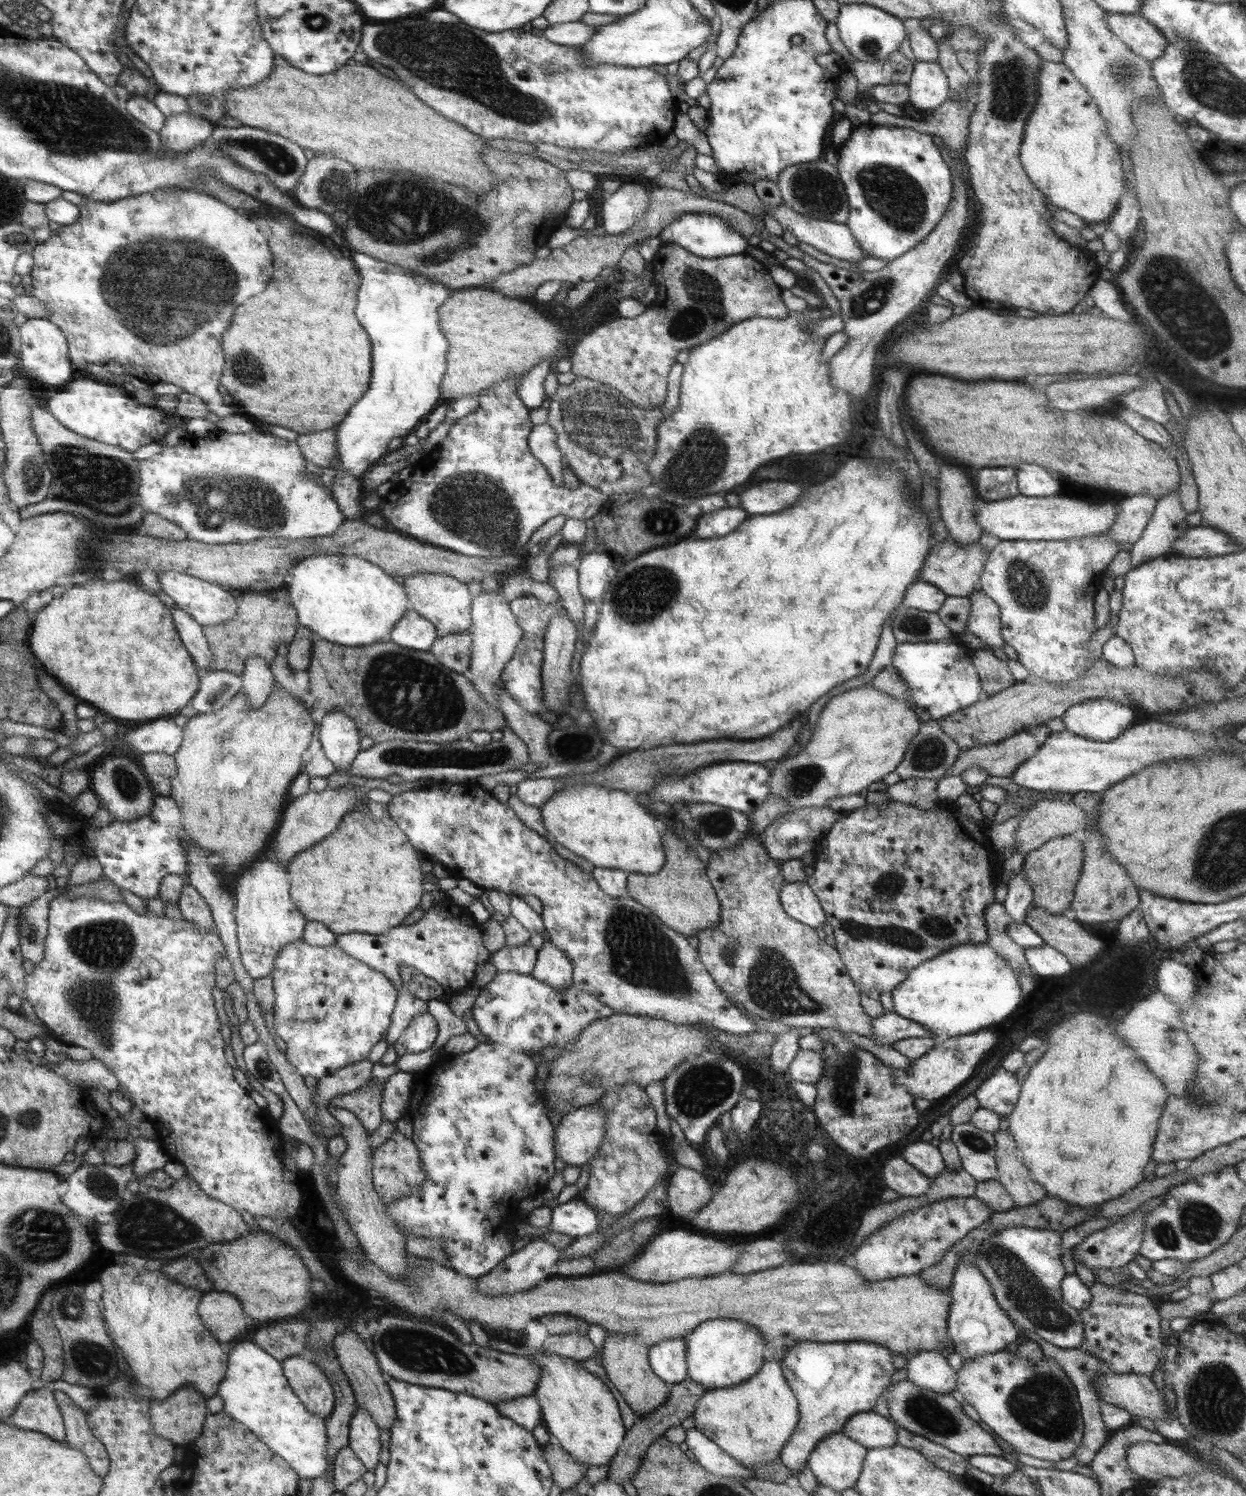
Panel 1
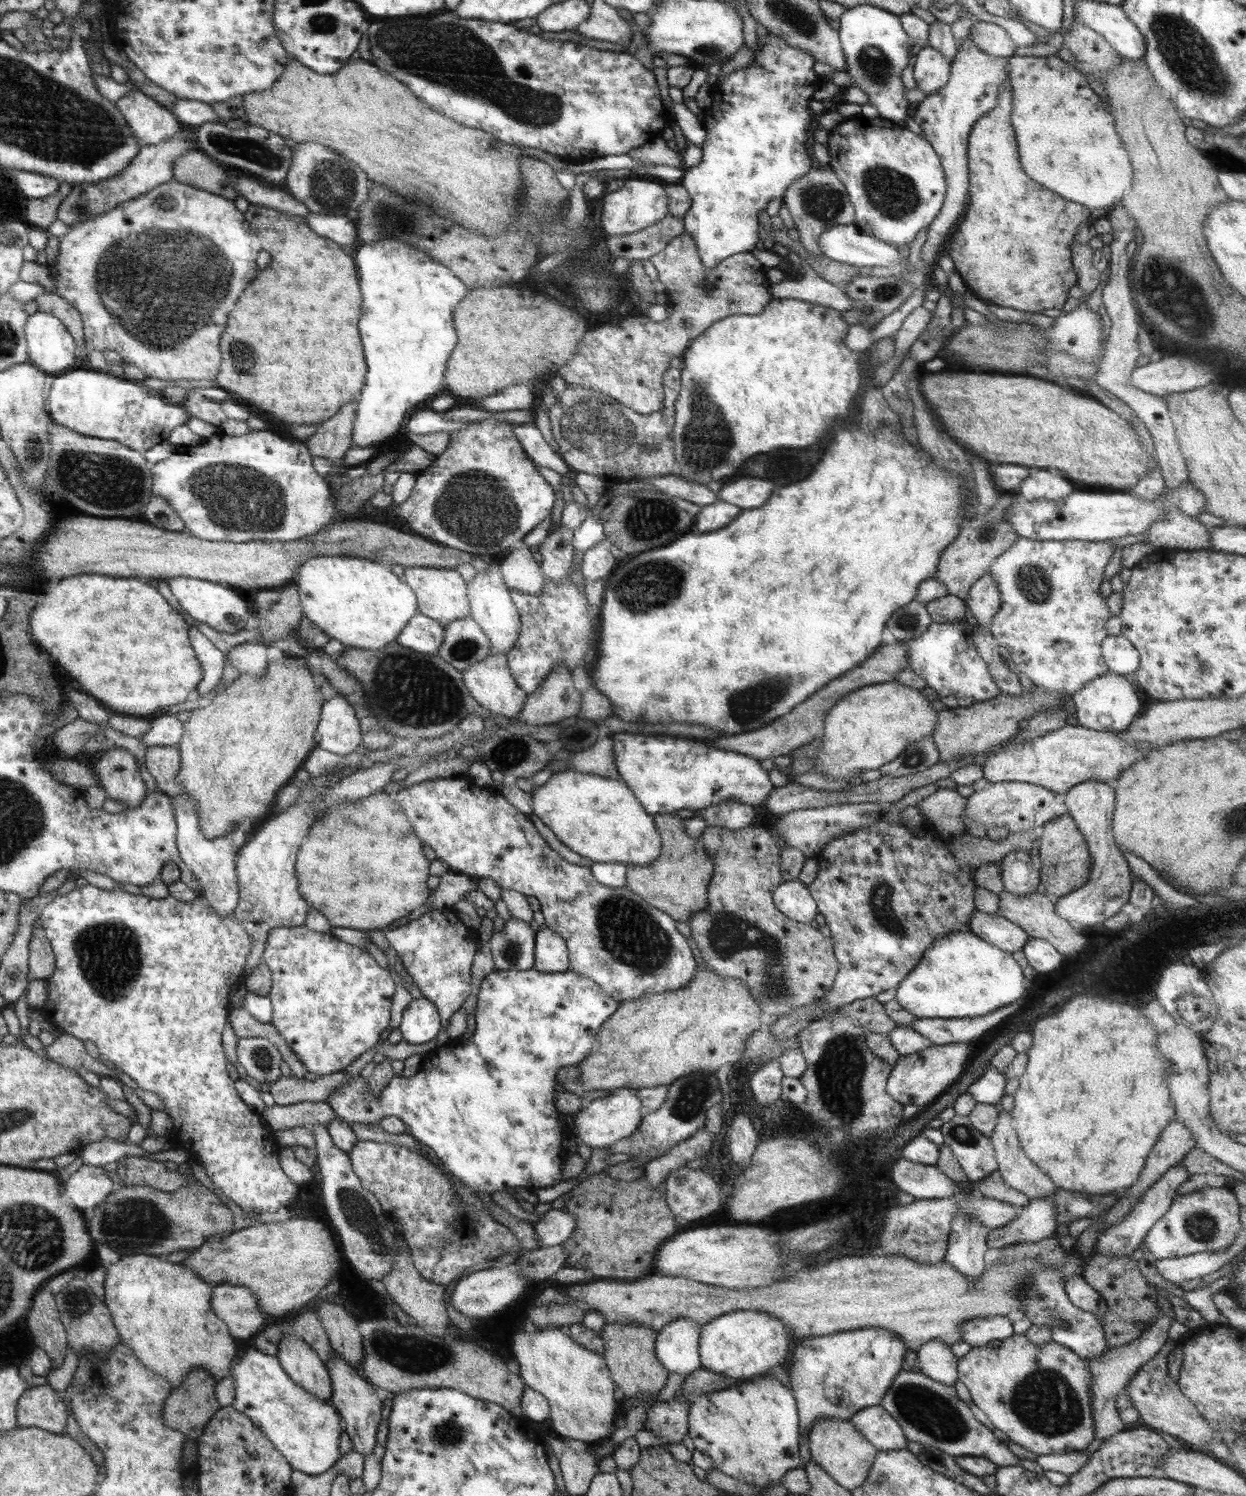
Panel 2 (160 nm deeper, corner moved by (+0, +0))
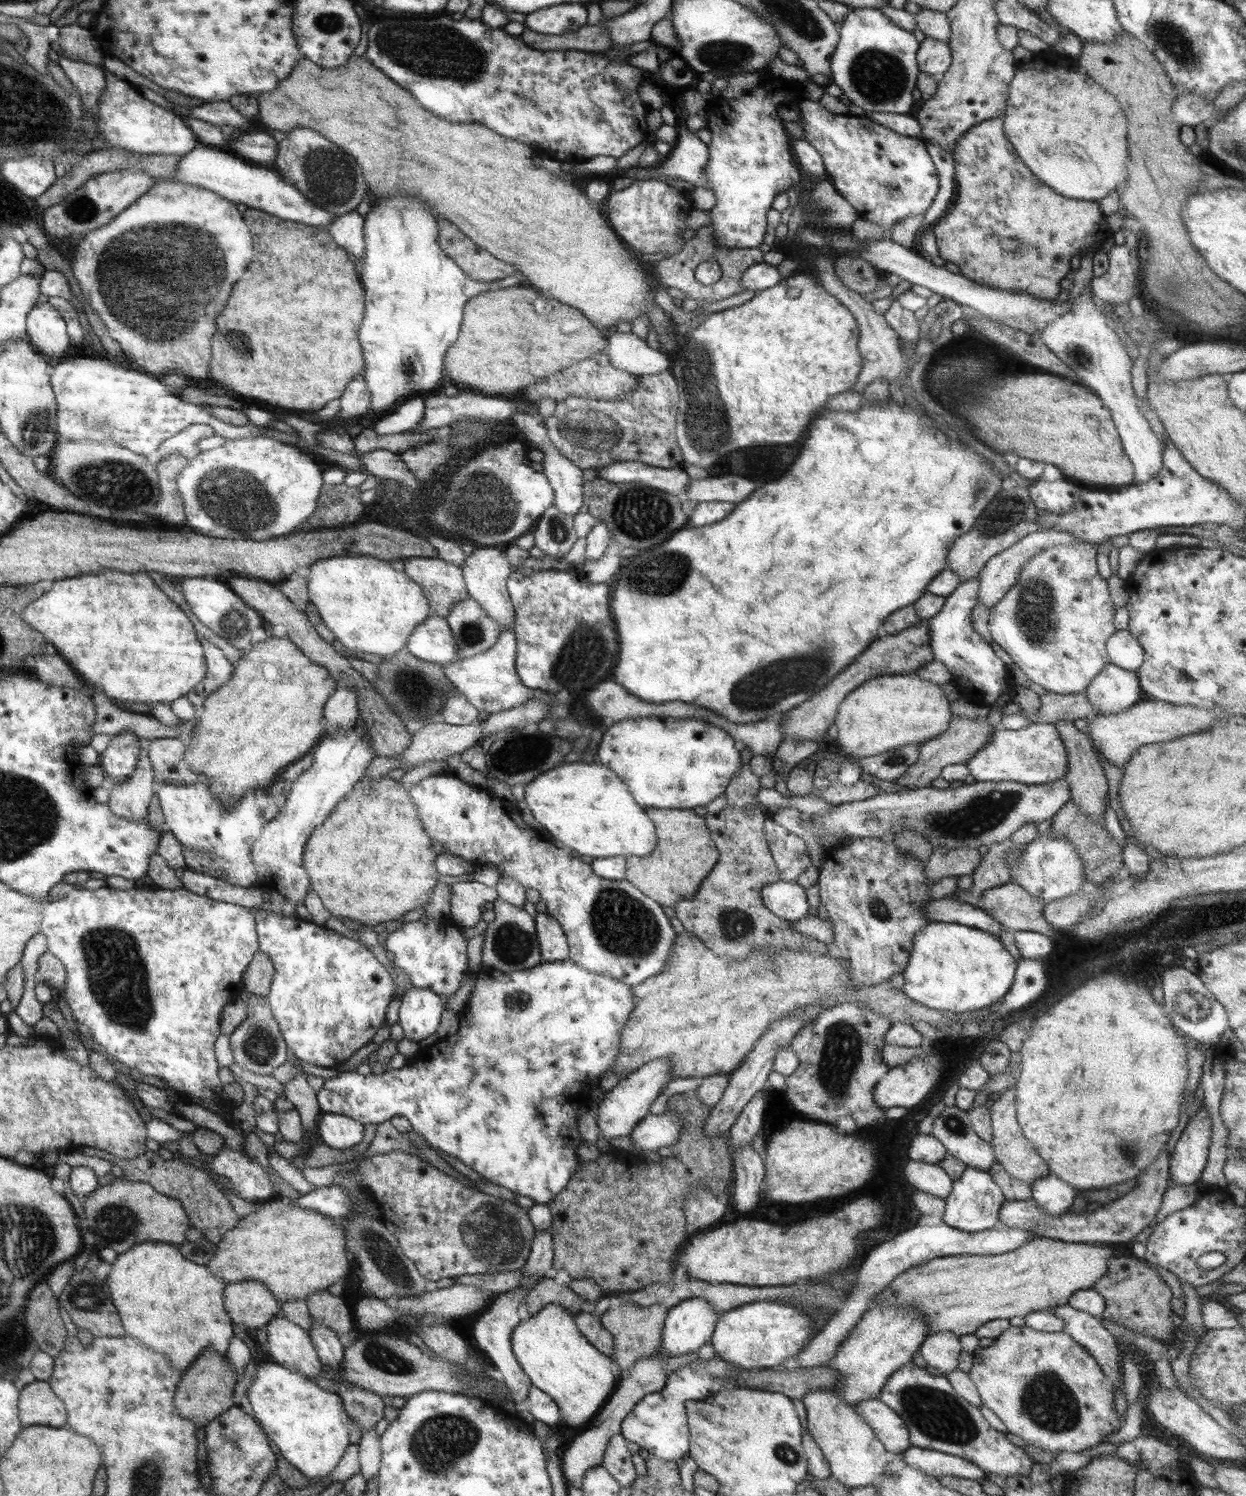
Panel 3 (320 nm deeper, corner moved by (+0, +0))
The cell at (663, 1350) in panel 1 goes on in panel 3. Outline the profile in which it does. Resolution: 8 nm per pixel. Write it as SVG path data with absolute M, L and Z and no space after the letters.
M689 1298L673 1306L664 1324L664 1343L669 1357L697 1352L713 1335L719 1314L701 1298Z

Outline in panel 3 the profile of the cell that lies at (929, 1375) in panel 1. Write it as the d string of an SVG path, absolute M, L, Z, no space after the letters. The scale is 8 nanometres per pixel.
M950 1331L927 1335L919 1348L928 1366L939 1370L945 1377L958 1368L962 1351L960 1337Z

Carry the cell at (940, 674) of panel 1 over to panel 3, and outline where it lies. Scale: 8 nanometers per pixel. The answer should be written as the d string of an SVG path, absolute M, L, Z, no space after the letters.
M963 580L947 597L940 612L927 620L930 633L931 651L934 658L945 664L953 675L951 683L960 689L962 698L980 706L992 706L1002 694L1010 694L1011 678L1004 662L994 653L990 643L987 643L979 632L976 632L971 621L971 610L976 606L979 591L979 580Z

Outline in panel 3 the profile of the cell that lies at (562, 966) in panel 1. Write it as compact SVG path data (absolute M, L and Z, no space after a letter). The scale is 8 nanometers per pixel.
M536 914L535 931L537 932L540 956L543 962L565 961L569 959L569 940L560 922L548 914Z

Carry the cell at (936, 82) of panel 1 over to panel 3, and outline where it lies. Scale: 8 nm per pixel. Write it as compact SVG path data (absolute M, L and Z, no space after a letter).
M926 37L920 42L916 54L919 69L938 78L952 63L952 54L947 42Z

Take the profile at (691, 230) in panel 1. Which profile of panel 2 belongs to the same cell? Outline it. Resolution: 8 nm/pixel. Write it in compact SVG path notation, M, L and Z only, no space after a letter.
M768 34L765 40L766 43L762 43L758 39L760 49L757 49L754 55L754 63L748 68L741 68L740 70L730 73L728 76L719 76L715 85L712 86L712 103L709 108L703 109L703 123L706 127L706 140L701 144L703 152L701 161L692 168L684 169L683 176L680 179L680 184L690 193L692 198L691 207L685 214L683 221L685 224L685 233L688 233L695 240L701 263L706 268L714 268L717 264L720 264L723 260L726 260L729 256L737 255L738 253L750 253L756 248L756 242L759 240L760 221L758 220L758 214L761 210L766 210L766 206L770 202L770 199L780 198L784 196L784 192L788 190L788 187L799 178L802 178L803 174L806 174L812 167L812 155L809 150L812 142L812 134L817 127L814 115L810 112L808 103L813 100L813 94L820 85L821 77L814 72L815 62L814 57L810 53L801 50L800 48L794 48L790 46L785 40L778 38L775 34Z

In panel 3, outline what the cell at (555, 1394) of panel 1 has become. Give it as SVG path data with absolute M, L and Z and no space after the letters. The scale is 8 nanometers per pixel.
M547 1304L535 1315L527 1315L513 1332L514 1352L524 1372L528 1374L529 1380L534 1386L556 1402L561 1414L561 1421L567 1426L583 1431L580 1426L586 1426L594 1416L598 1416L598 1410L602 1410L609 1401L610 1396L617 1390L616 1376L612 1372L612 1357L605 1356L578 1328L576 1316L569 1313L562 1305Z

